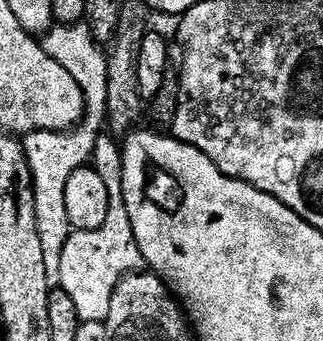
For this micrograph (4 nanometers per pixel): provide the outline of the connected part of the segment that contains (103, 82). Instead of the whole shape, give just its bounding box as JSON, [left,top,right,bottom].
[23,25,107,282]

